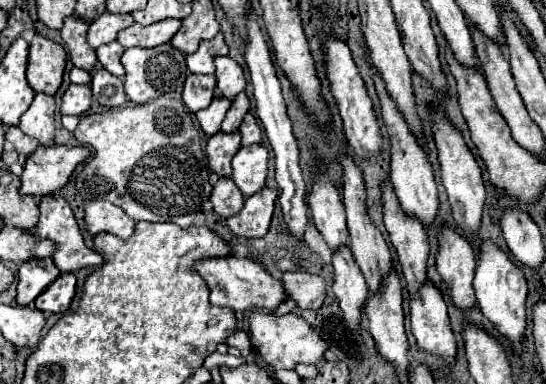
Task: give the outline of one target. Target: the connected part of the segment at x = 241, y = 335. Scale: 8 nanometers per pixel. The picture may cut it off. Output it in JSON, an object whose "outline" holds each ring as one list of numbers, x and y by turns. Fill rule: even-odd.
{"outline":[[238,330,236,334,232,334,232,336,228,338,226,344,228,344,228,346,236,346,236,348,240,350,241,358,238,358,238,360,229,360,230,364,225,364,224,362,224,366,235,368,245,364,247,356,252,353,250,338,249,336,246,336,246,332]]}

